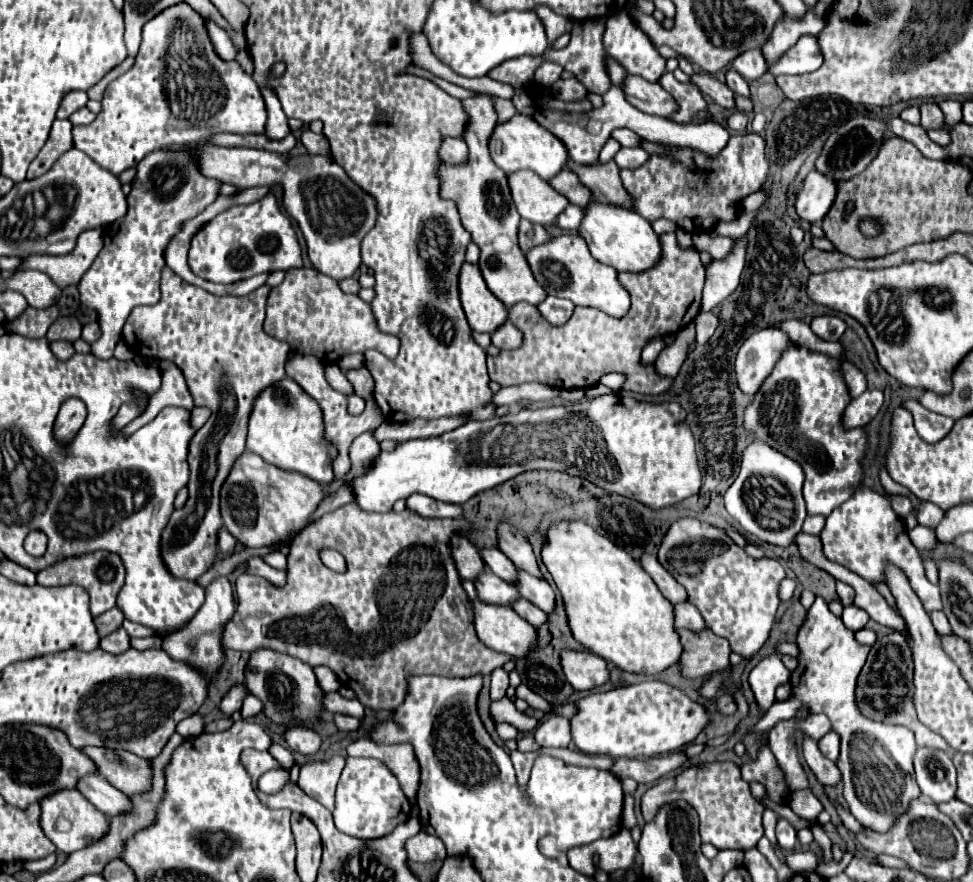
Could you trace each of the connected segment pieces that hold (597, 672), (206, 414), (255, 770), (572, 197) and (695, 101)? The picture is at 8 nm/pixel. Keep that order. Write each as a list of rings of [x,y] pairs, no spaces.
[[[564,650],[560,658],[566,680],[574,686],[574,690],[592,690],[604,686],[610,680],[610,670],[606,660],[594,656],[592,652]]]
[[[194,408],[192,410],[192,426],[198,430],[198,428],[202,428],[206,422],[208,422],[208,418],[210,418],[210,410],[208,408]]]
[[[244,750],[242,756],[240,756],[240,760],[242,760],[246,772],[250,774],[254,786],[256,786],[258,778],[260,778],[266,770],[278,766],[278,762],[276,762],[268,752],[258,752],[258,750]]]
[[[564,170],[560,172],[560,176],[554,176],[552,182],[550,182],[560,194],[564,194],[570,204],[576,204],[576,206],[586,206],[592,198],[592,192],[580,182],[580,178],[572,172],[572,170]]]
[[[666,72],[658,82],[662,88],[668,88],[668,94],[672,94],[680,104],[680,110],[676,112],[676,116],[672,116],[674,122],[688,124],[696,112],[706,110],[706,102],[694,84],[682,84],[670,72]]]

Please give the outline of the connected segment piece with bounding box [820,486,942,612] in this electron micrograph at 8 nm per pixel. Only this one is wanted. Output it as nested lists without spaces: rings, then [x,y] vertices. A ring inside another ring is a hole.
[[[858,486],[856,492],[852,494],[852,498],[846,504],[842,504],[840,508],[836,508],[826,518],[826,526],[820,534],[820,538],[824,544],[824,554],[830,560],[840,560],[840,564],[848,564],[848,568],[852,568],[852,572],[860,574],[864,580],[868,580],[872,584],[884,580],[882,562],[890,560],[892,564],[902,568],[904,574],[908,574],[908,580],[910,580],[914,592],[920,596],[926,612],[942,610],[940,590],[936,584],[928,582],[928,578],[924,574],[924,566],[922,566],[922,556],[910,542],[902,518],[898,518],[894,514],[894,510],[890,508],[890,502],[884,496],[876,494],[874,490],[870,490],[866,486]]]

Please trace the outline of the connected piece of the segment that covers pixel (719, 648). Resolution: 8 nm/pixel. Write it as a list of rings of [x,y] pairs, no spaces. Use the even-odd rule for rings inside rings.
[[[680,630],[684,640],[684,656],[680,658],[682,674],[688,678],[700,678],[710,672],[724,670],[728,666],[730,644],[728,640],[708,632],[688,632]]]

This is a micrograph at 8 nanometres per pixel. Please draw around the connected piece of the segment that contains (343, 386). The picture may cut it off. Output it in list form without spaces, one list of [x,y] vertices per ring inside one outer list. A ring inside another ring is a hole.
[[[328,364],[328,366],[326,366],[326,380],[328,380],[338,392],[342,392],[342,394],[354,394],[352,384],[348,382],[346,374],[344,374],[336,364]]]

